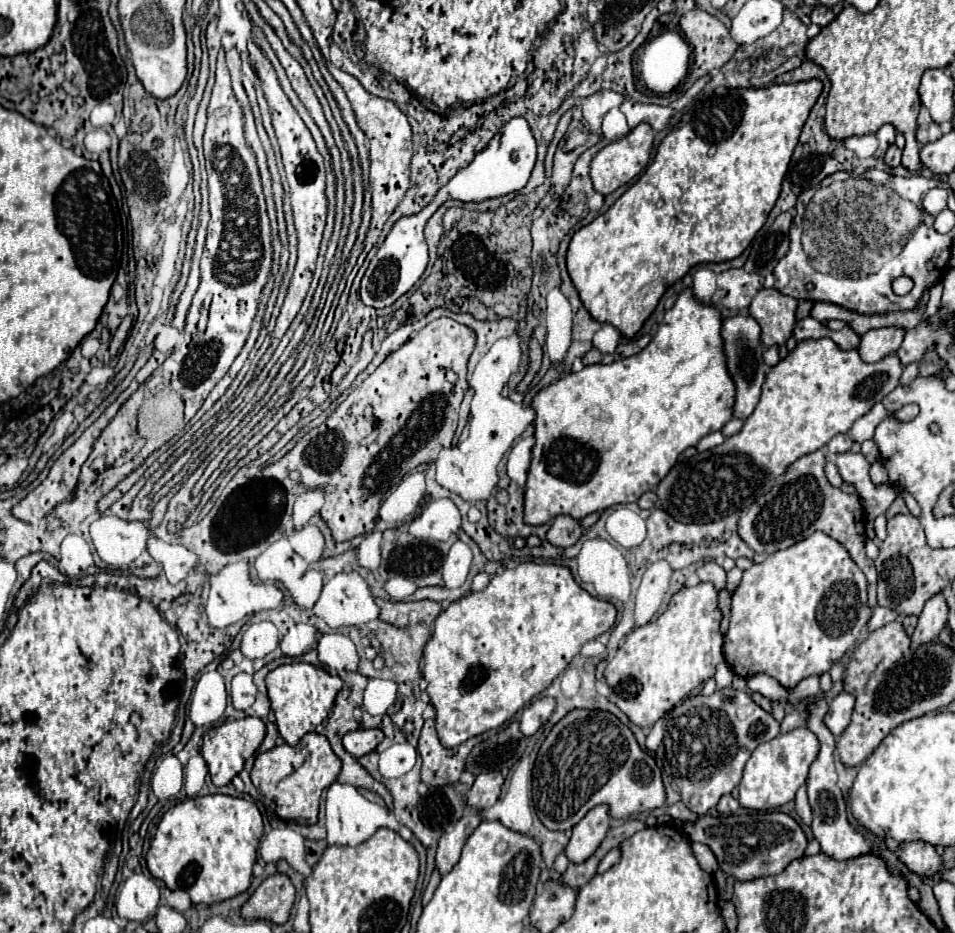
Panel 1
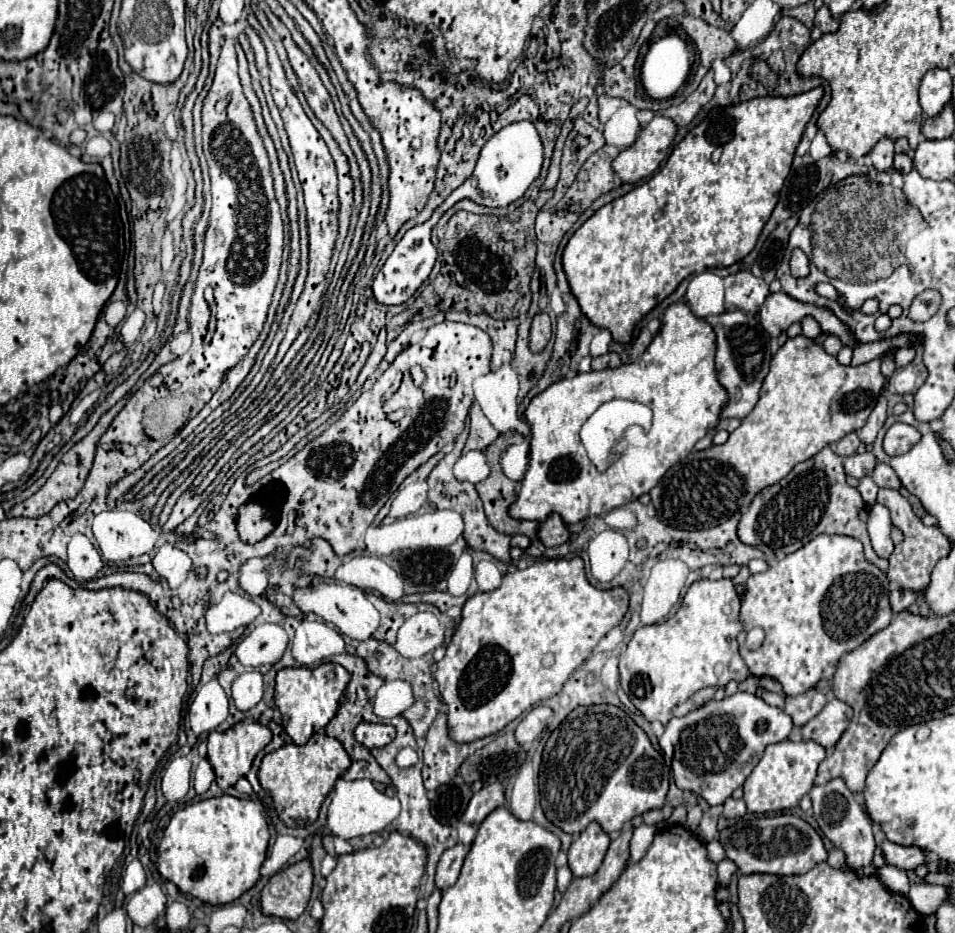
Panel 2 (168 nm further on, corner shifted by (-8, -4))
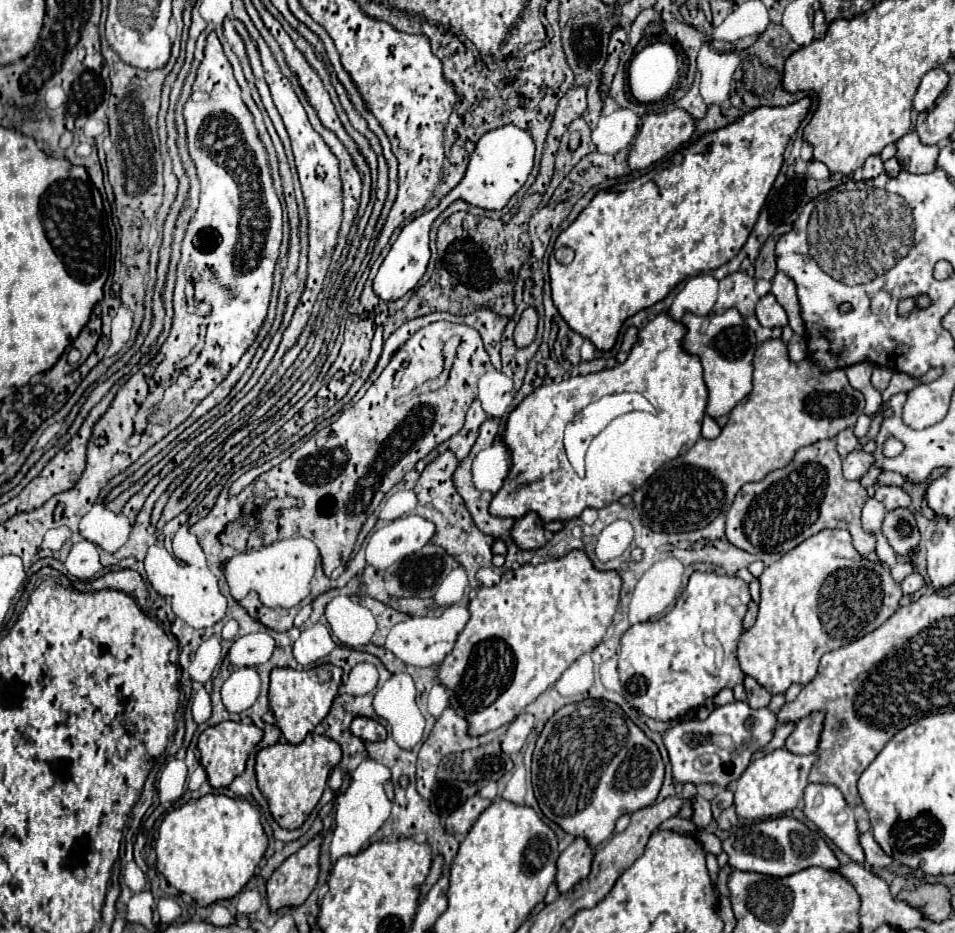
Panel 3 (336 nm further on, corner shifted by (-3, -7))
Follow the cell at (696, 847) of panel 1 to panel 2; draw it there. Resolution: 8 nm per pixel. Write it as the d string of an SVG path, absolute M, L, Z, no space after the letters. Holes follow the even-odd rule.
M714 839L714 841L710 841L710 843L706 843L706 849L708 849L708 859L714 863L714 865L718 865L726 855L724 855L724 849L722 849L722 845Z

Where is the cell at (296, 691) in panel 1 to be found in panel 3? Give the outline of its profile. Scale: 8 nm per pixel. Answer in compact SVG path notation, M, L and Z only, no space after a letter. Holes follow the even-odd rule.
M321 664L313 670L293 670L293 668L273 668L269 682L269 706L275 724L291 744L303 742L303 738L313 732L313 728L327 716L333 698L341 686L343 670L333 664Z

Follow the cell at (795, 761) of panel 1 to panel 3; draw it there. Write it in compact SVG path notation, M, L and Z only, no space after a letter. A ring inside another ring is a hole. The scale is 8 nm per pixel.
M785 748L773 750L765 754L763 758L751 762L747 770L741 774L735 786L735 808L741 818L749 820L763 820L763 818L775 818L781 816L789 810L793 810L799 800L803 798L803 790L807 786L807 776L811 766L815 764L817 756L815 754L793 754Z

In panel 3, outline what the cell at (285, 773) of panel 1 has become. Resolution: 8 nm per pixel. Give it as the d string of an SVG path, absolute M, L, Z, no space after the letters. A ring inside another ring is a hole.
M307 734L301 744L273 744L257 752L257 784L269 802L271 814L285 830L299 828L317 806L333 766L341 760L341 748L323 734Z

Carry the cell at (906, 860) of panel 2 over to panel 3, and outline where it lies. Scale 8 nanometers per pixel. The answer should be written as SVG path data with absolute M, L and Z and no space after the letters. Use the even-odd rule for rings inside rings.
M863 832L859 834L859 844L865 852L865 864L869 864L871 868L887 868L893 860L881 850L881 846L875 842L873 832Z

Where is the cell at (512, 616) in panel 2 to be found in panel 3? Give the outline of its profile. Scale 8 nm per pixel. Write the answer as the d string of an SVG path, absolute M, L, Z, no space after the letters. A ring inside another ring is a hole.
M571 550L561 558L537 566L523 564L517 570L507 570L499 584L481 586L469 602L471 618L465 630L457 636L455 648L437 670L437 678L449 688L451 708L469 720L469 736L481 736L513 722L517 714L551 688L579 656L591 652L613 624L613 616L619 608L619 592L619 572L597 570L583 550Z

